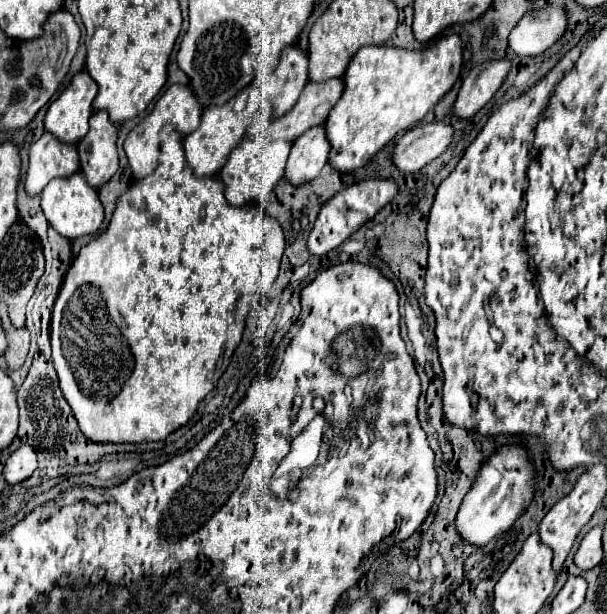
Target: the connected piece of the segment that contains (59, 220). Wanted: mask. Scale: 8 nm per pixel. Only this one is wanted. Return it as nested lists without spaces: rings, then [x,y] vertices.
[[[81,173],[63,177],[63,179],[53,179],[41,193],[41,209],[43,209],[49,225],[57,233],[67,237],[69,241],[83,237],[83,235],[97,233],[103,223],[103,205],[99,201],[99,195],[93,187],[87,185],[87,181]]]

